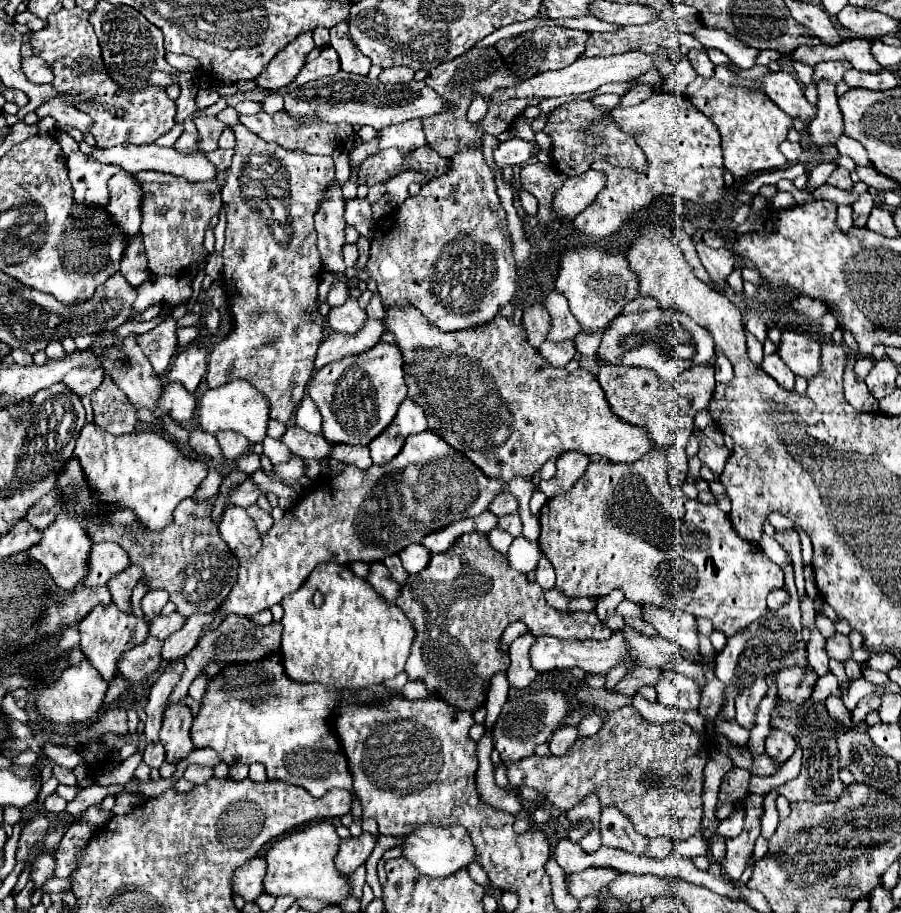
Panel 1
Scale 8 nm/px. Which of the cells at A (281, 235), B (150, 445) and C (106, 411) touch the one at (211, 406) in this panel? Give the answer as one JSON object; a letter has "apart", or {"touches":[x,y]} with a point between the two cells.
{"A":{"touches":[250,385]},"B":"apart","C":"apart"}

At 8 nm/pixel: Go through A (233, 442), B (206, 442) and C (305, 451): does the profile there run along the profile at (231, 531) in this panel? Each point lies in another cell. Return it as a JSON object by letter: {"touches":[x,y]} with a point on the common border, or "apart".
{"A":"apart","B":"apart","C":"apart"}

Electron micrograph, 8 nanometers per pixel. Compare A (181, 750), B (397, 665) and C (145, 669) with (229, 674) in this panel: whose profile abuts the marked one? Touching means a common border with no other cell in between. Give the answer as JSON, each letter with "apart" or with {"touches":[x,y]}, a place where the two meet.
{"A":{"touches":[190,734]},"B":{"touches":[304,682]},"C":"apart"}

